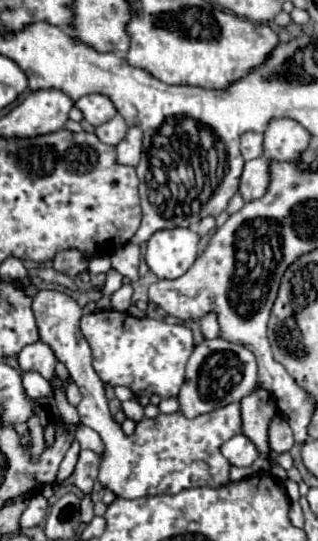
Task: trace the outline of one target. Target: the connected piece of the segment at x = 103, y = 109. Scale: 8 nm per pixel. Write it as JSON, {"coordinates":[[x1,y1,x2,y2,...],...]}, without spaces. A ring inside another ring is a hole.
{"coordinates":[[87,95,75,101,75,107,83,113,85,121,93,127,99,127,101,123,107,123,117,115,113,103,105,95]]}

